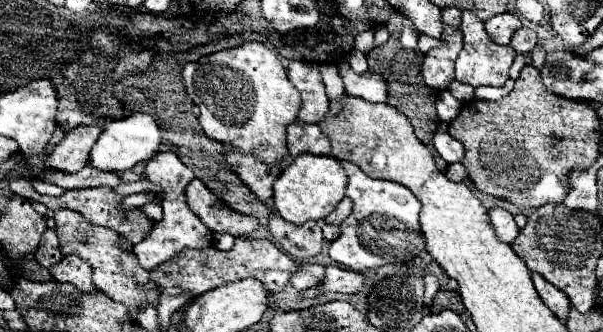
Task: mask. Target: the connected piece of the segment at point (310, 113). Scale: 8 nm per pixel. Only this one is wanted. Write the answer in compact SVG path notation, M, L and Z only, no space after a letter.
M290 61L288 77L302 95L302 109L298 119L304 123L318 125L328 113L328 105L330 105L324 93L324 83L318 67L304 61Z

